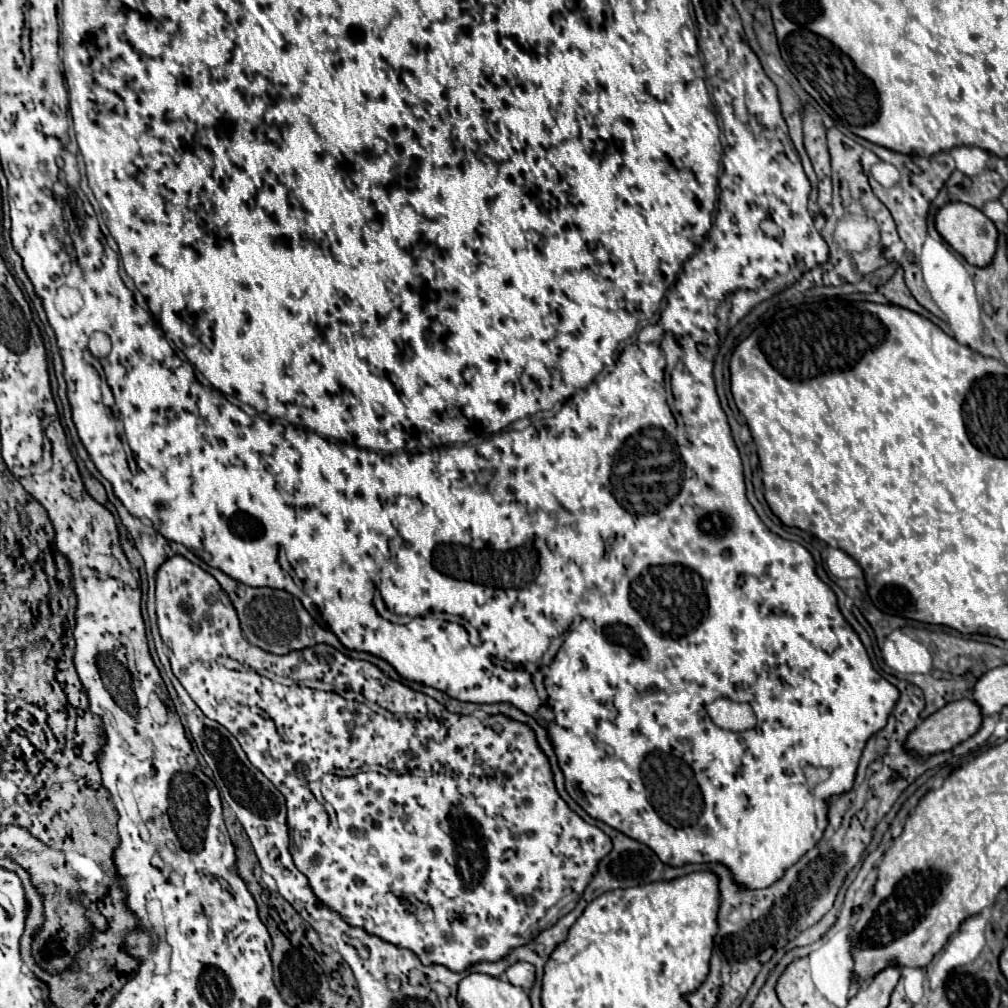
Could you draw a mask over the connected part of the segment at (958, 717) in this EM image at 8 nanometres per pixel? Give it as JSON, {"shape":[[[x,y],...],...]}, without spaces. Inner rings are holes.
{"shape":[[[961,699],[961,701],[947,703],[943,709],[935,711],[931,717],[927,717],[921,725],[915,727],[915,731],[907,737],[905,747],[919,755],[933,755],[933,753],[949,751],[957,747],[959,743],[963,743],[965,739],[973,737],[981,729],[981,721],[983,721],[981,707],[973,699]]]}

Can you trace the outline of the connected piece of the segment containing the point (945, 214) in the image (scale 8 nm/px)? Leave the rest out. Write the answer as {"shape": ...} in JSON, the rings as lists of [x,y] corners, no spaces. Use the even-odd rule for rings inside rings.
{"shape":[[[947,203],[937,213],[937,231],[943,235],[943,239],[965,257],[969,265],[975,267],[987,267],[993,261],[995,249],[997,249],[997,229],[989,217],[985,217],[983,211],[967,205],[967,203]]]}

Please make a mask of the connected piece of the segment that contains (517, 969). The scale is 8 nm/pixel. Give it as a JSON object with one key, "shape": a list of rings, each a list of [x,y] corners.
{"shape":[[[517,961],[515,965],[511,965],[507,969],[507,979],[515,985],[515,987],[525,987],[525,991],[531,991],[535,985],[535,967],[529,963],[521,963]]]}

